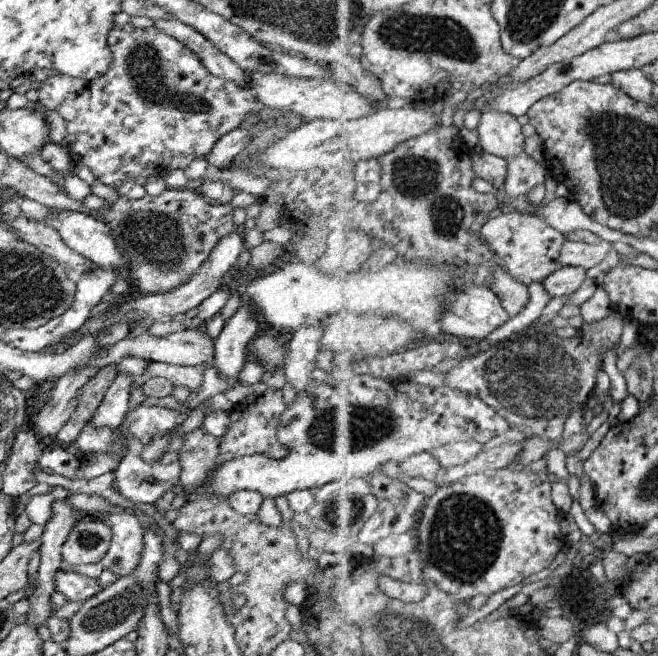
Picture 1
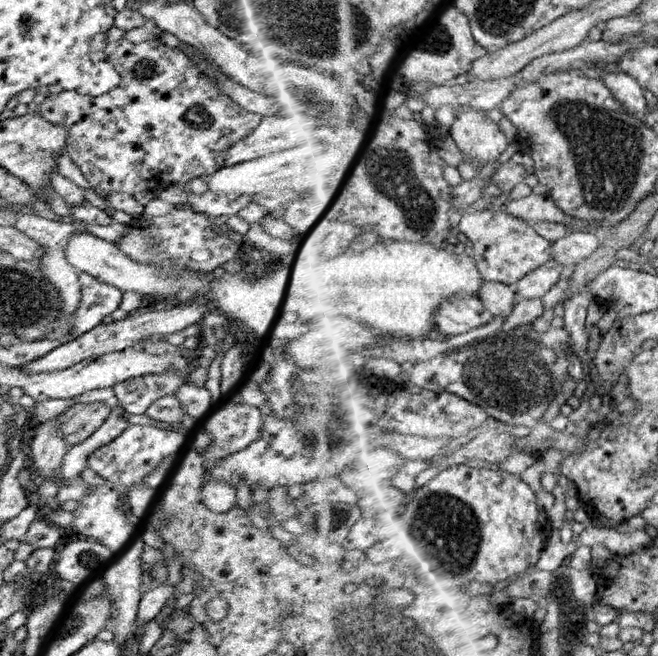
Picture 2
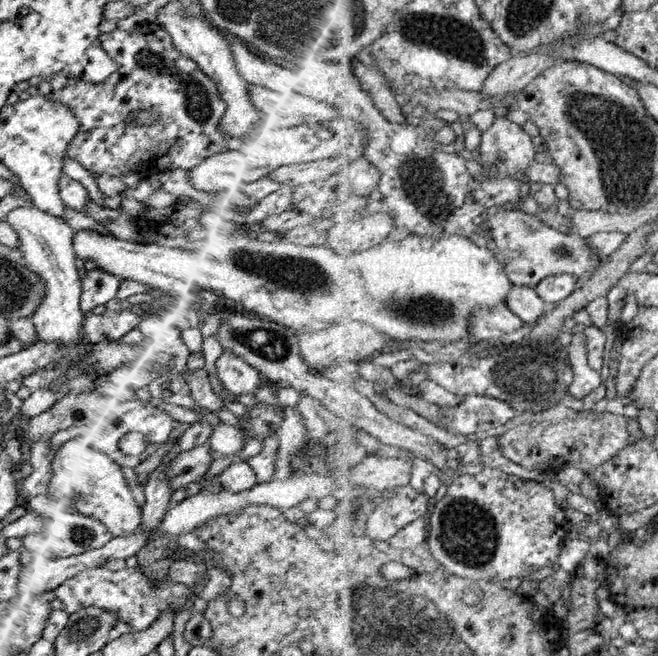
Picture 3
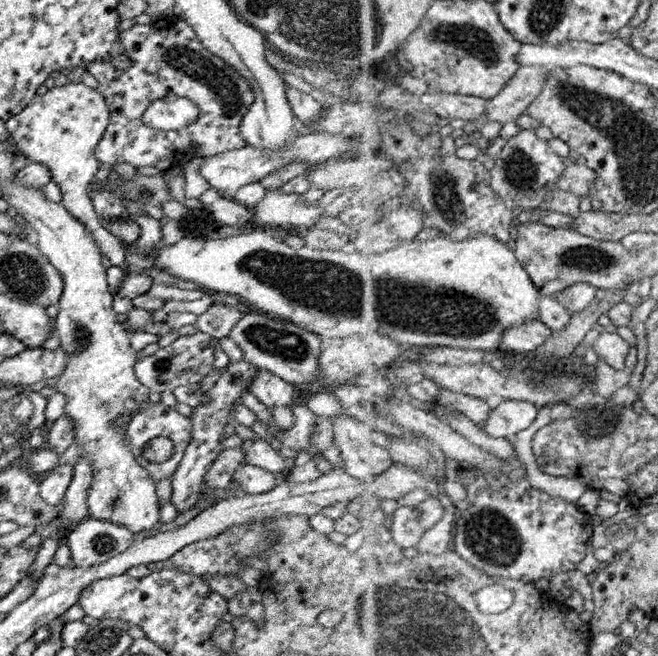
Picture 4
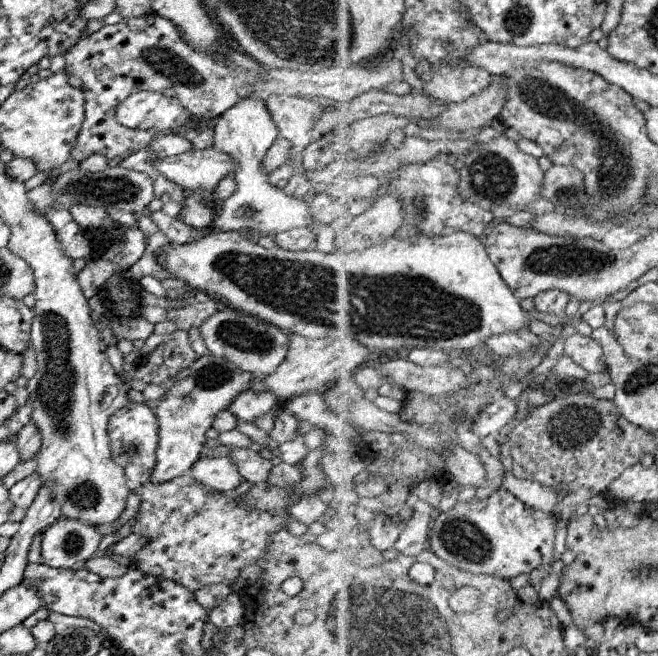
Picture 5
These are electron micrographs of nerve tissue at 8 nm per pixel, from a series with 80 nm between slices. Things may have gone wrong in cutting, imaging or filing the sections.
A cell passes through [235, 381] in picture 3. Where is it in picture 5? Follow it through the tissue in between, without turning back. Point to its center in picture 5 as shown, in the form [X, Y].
[256, 399]

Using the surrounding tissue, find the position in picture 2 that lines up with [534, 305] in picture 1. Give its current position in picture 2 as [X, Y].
[514, 301]

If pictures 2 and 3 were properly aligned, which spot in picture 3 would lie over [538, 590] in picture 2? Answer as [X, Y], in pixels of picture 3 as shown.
[557, 587]

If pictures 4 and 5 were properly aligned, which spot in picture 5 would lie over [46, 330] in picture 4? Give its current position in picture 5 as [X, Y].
[20, 329]

